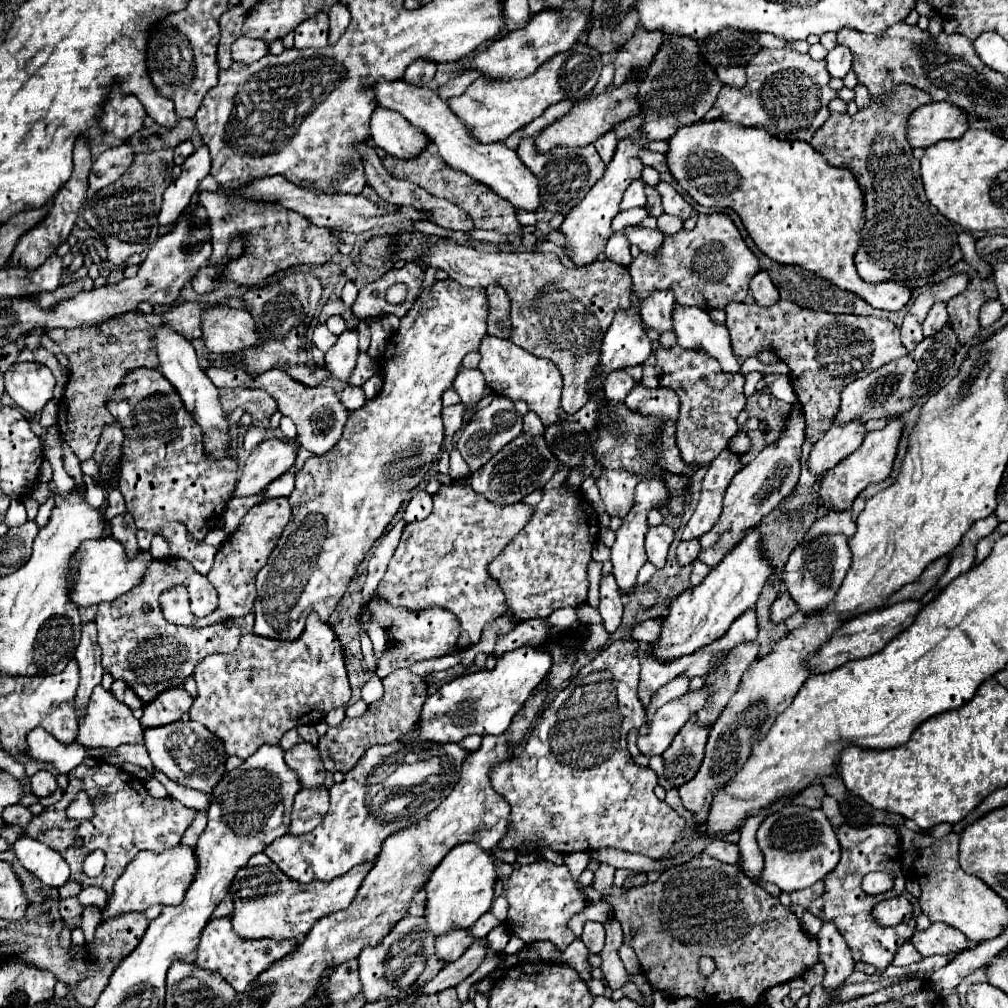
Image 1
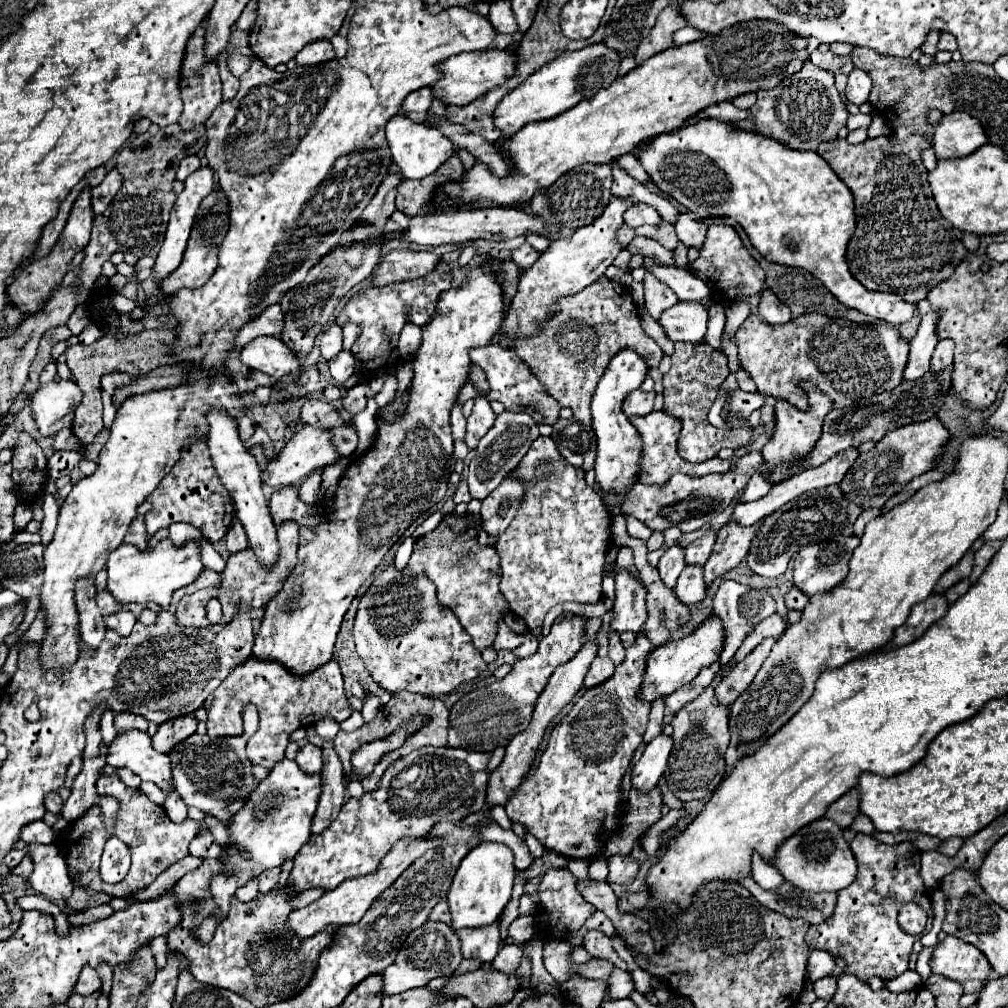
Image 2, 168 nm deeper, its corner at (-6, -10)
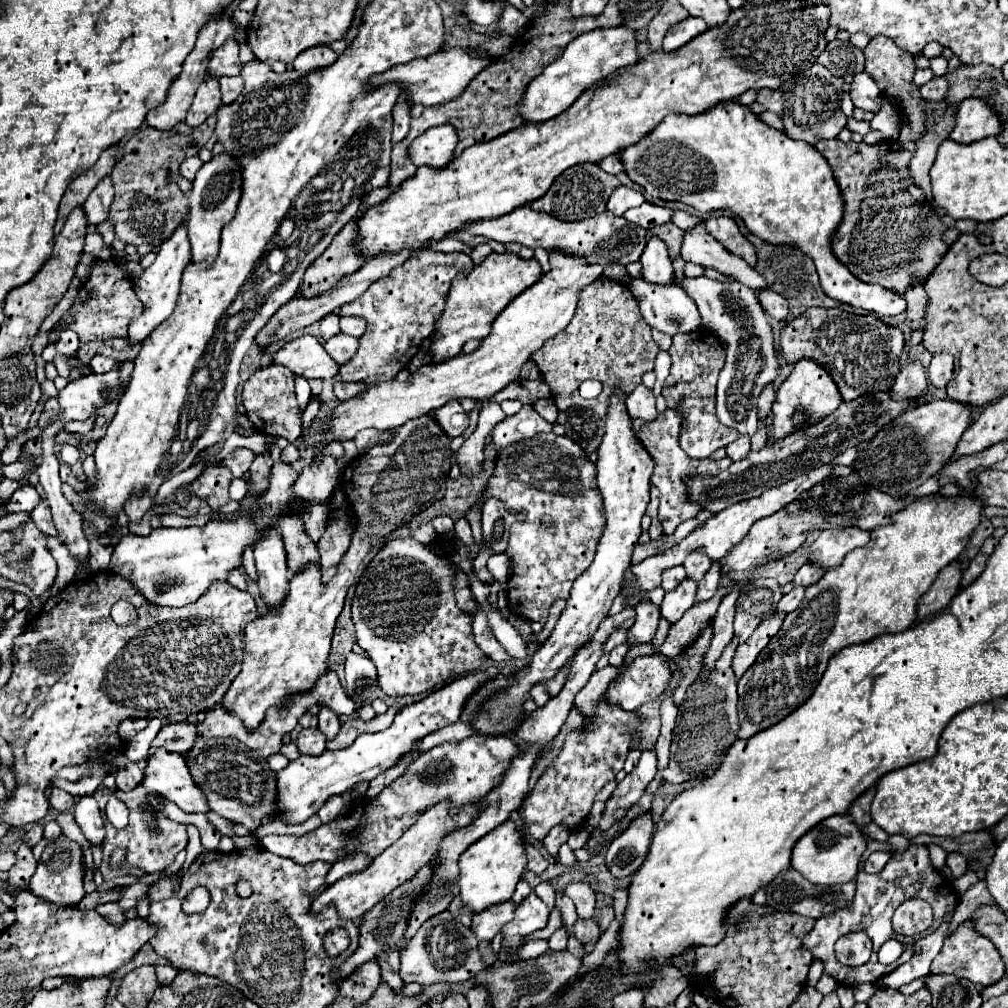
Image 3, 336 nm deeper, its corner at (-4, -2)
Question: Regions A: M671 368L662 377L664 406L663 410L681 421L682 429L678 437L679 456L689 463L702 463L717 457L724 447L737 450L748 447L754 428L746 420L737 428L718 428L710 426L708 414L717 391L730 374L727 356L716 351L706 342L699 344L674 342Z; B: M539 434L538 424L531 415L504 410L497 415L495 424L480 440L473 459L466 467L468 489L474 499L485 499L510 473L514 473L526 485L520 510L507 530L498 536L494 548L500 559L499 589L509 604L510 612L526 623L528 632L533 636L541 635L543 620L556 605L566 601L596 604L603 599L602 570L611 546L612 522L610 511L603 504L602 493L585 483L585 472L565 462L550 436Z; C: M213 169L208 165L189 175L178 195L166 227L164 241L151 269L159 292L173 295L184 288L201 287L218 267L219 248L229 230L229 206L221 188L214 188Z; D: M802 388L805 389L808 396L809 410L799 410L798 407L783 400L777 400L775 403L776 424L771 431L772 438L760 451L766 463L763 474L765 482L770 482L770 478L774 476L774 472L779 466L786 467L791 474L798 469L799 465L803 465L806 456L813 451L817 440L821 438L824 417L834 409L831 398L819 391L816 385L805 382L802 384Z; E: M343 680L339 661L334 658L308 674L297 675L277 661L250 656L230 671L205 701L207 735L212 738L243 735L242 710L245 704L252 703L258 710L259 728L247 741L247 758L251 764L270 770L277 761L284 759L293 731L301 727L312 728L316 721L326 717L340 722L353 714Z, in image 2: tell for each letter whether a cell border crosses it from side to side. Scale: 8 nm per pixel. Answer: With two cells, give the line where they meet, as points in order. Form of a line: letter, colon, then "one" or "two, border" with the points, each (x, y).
A: one
B: two, border (539, 435), (530, 444), (530, 447), (513, 472)
C: two, border (215, 189), (199, 203), (180, 262), (174, 270), (158, 282)
D: one
E: one

